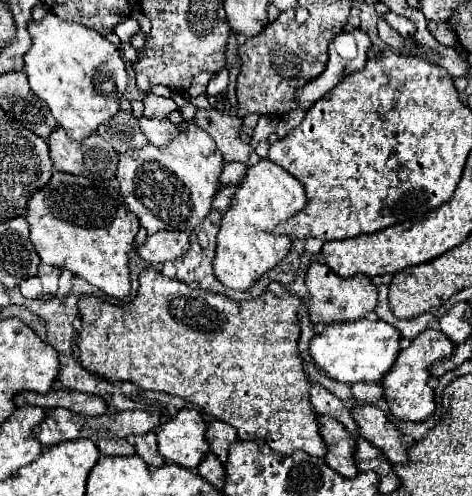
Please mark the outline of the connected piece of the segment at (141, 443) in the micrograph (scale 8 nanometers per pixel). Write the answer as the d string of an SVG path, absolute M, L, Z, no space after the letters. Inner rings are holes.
M147 432L147 434L143 434L143 436L129 436L127 442L135 446L137 454L139 454L149 466L163 466L163 464L165 464L165 460L161 458L161 454L159 454L159 450L157 450L155 432Z

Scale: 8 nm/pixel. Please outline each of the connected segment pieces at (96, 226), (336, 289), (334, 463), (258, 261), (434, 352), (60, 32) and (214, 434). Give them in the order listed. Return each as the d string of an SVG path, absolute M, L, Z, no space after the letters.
M55 170L49 186L29 198L25 220L29 222L29 240L41 262L71 270L107 296L125 298L129 294L131 280L127 262L139 230L139 220L131 210L127 210L115 178L91 182L87 176Z
M313 262L307 270L305 284L309 290L307 312L311 324L331 324L335 320L359 320L377 306L377 288L371 284L367 276L361 274L351 278L341 278L333 274L333 270L329 270L325 264Z
M317 414L319 420L319 432L327 446L327 454L323 456L327 466L337 470L337 474L345 478L353 478L357 474L357 466L353 462L353 450L355 450L355 438L343 430L343 426L329 416Z
M263 158L257 164L249 166L245 176L241 178L241 182L237 186L237 192L231 198L229 210L223 214L221 230L217 232L217 248L215 248L215 258L213 258L215 278L219 282L223 282L227 288L249 290L267 270L271 270L277 262L281 262L289 252L289 246L291 246L289 237L273 234L277 222L295 216L297 212L301 212L301 208L305 208L305 204L307 204L307 198L305 198L303 184L297 178L293 178L287 170L283 170L281 166L271 162L269 158Z
M423 330L421 336L417 336L407 348L401 350L401 354L397 356L397 362L393 364L393 370L389 370L389 374L385 374L385 378L381 380L383 396L395 418L421 422L433 414L435 400L433 400L433 390L427 386L427 378L429 378L427 368L437 360L449 358L453 348L455 344L449 342L445 334L439 334L439 330Z
M47 12L41 20L29 20L27 30L31 36L31 48L23 58L23 72L29 78L31 90L47 102L53 118L59 122L59 126L65 128L71 140L83 140L89 134L97 132L97 126L109 122L109 118L119 110L119 98L127 88L125 62L121 60L117 48L95 30L89 30L87 26L75 22L65 22L53 12Z
M215 420L213 424L207 426L205 438L209 442L209 450L225 464L227 462L227 450L231 446L231 442L237 440L237 434L233 432L233 426Z

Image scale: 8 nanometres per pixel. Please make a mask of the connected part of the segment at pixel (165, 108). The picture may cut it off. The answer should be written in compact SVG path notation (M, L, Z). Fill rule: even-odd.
M151 92L145 94L143 98L143 116L147 118L167 118L169 112L173 112L177 108L177 104L169 98L163 98L163 96L155 96Z

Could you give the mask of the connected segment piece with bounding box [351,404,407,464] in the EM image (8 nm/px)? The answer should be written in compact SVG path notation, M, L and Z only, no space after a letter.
M359 404L351 408L353 418L357 420L359 436L379 448L391 464L407 462L407 448L401 442L399 430L385 418L385 412L377 406Z

